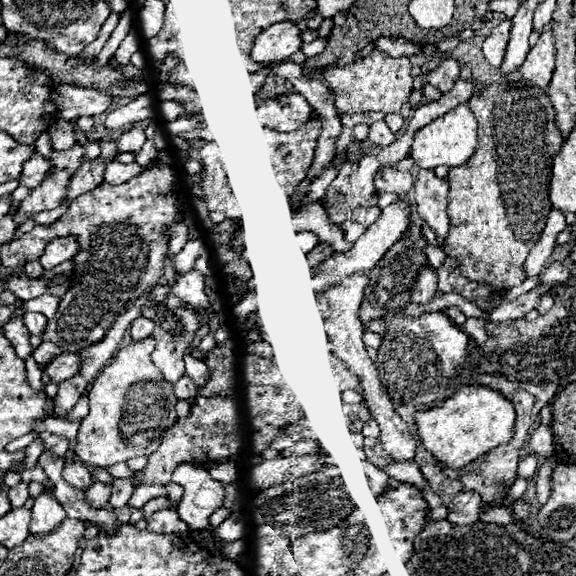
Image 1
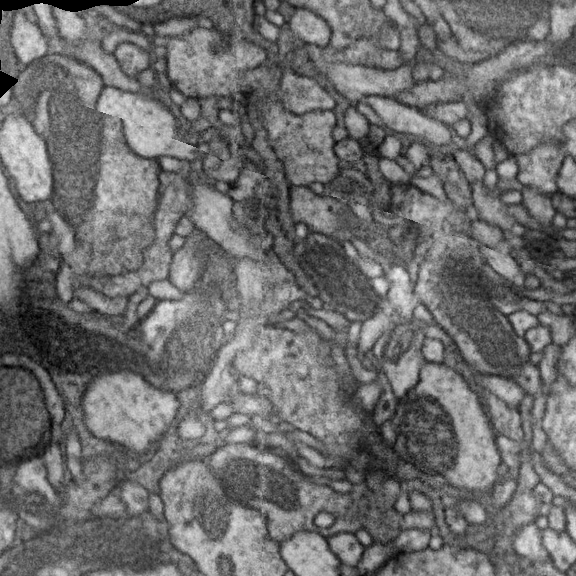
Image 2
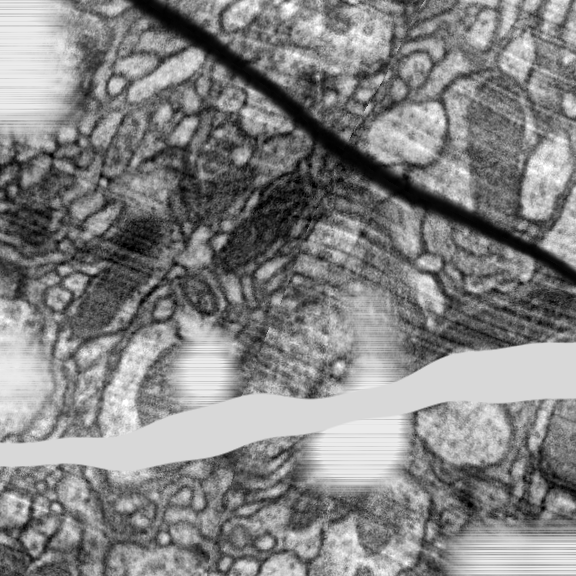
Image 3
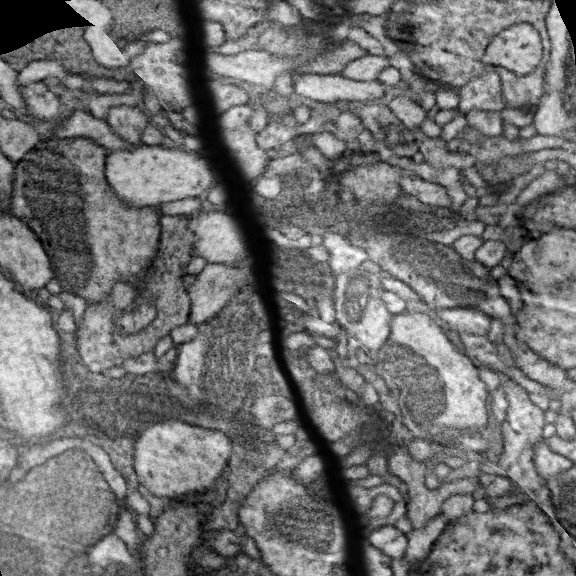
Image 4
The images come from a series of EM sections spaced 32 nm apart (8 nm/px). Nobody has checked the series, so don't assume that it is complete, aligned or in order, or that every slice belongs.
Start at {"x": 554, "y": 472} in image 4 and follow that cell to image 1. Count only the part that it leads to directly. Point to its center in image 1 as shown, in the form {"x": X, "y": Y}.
{"x": 46, "y": 516}

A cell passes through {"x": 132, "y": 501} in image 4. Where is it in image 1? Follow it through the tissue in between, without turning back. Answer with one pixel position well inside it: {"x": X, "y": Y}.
{"x": 528, "y": 463}

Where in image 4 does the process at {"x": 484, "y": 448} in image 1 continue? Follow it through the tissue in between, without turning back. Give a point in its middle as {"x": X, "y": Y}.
{"x": 175, "y": 458}

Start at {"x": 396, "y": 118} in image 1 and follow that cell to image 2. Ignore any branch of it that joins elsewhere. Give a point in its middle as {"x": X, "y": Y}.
{"x": 191, "y": 110}

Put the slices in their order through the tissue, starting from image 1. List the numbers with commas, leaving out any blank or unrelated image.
1, 2, 3, 4

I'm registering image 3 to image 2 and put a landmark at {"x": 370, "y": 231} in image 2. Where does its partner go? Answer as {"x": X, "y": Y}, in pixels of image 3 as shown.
{"x": 233, "y": 182}

